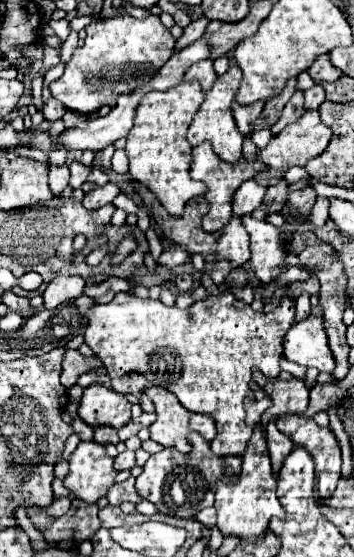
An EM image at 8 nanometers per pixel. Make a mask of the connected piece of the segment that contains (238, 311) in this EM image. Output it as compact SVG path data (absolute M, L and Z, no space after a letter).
M118 292L112 302L108 304L94 304L88 312L88 328L84 332L84 342L94 350L94 354L104 362L104 368L106 372L112 376L124 376L128 372L138 372L142 376L146 376L154 386L162 386L166 390L170 390L172 394L176 394L176 398L180 400L180 404L186 408L186 410L192 410L192 412L200 412L200 414L210 414L214 420L216 420L216 438L210 442L212 446L212 452L216 456L228 456L228 454L242 454L246 450L246 442L250 440L252 436L252 428L246 424L246 410L244 410L244 398L246 398L246 392L248 392L248 384L252 380L252 368L258 368L262 374L266 376L272 376L276 378L280 374L280 366L278 366L278 360L280 360L280 354L282 354L282 338L284 334L290 330L292 322L294 322L294 302L292 298L283 296L279 305L274 312L266 314L266 312L254 312L250 304L238 300L234 294L220 294L220 296L208 296L206 300L196 300L192 306L188 308L176 308L176 306L166 306L162 304L160 300L152 300L152 298L138 298L134 294L128 294L128 292Z

